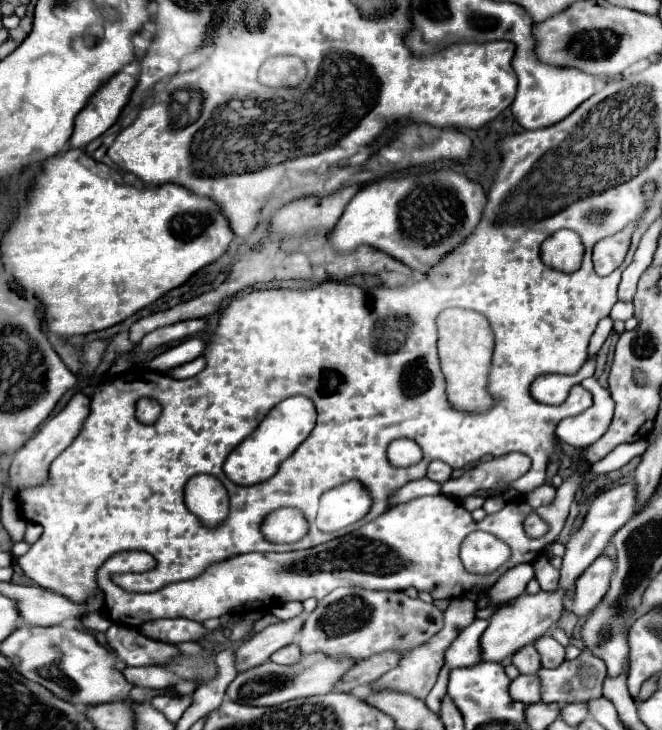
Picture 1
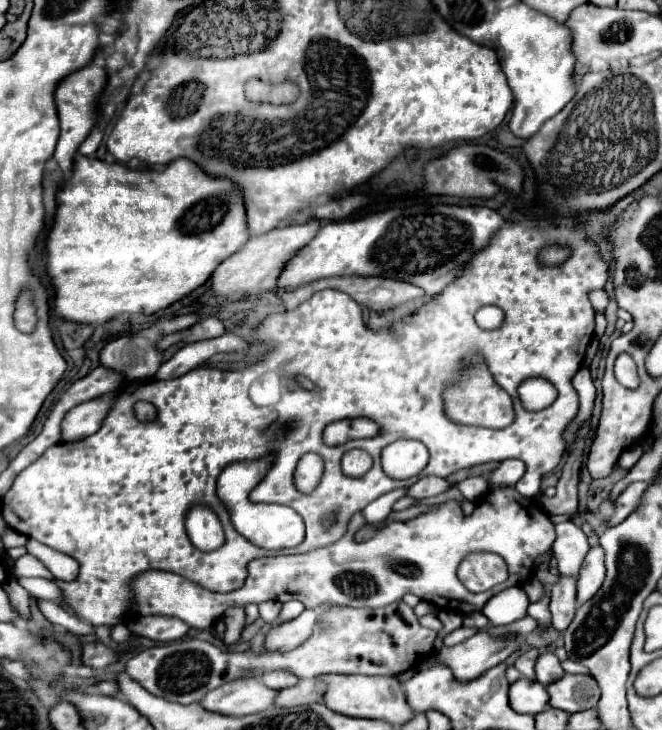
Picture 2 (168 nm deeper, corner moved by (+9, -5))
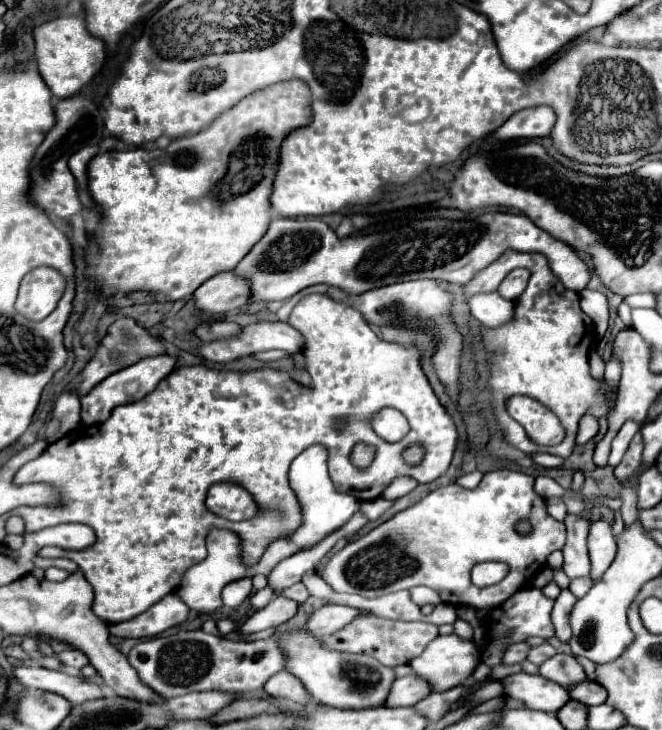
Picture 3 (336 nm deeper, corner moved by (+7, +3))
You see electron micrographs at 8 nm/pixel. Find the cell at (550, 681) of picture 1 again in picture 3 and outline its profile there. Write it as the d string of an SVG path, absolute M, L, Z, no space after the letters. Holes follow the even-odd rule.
M583 680L583 682L577 682L569 688L569 696L571 696L571 700L585 702L585 706L595 706L595 704L605 702L607 690L593 680Z

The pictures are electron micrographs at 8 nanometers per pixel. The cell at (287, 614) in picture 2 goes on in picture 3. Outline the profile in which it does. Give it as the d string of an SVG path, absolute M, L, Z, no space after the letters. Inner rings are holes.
M277 596L273 598L265 608L257 610L243 626L241 626L241 634L251 634L251 632L259 632L259 630L267 630L267 628L275 628L283 622L287 622L289 618L293 618L297 614L299 604L291 598L283 598Z

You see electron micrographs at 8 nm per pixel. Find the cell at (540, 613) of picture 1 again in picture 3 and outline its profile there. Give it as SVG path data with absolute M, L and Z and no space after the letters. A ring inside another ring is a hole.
M457 634L437 636L433 642L429 642L429 646L423 650L421 656L417 656L417 658L413 658L413 662L409 662L413 672L423 676L433 686L435 692L445 692L453 686L461 686L461 684L469 682L471 674L475 672L475 668L479 664L481 664L481 648L477 646L477 642L463 640Z

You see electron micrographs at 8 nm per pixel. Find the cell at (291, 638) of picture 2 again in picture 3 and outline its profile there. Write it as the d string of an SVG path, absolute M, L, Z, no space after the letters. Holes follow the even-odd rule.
M327 604L317 610L313 610L303 626L303 630L311 632L317 638L329 636L335 630L341 630L341 626L349 624L361 610L349 608L349 606L337 606L337 604Z

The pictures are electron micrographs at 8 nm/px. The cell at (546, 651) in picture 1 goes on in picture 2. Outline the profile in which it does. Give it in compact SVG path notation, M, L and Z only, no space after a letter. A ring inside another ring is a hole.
M543 652L543 654L537 658L535 672L537 672L537 680L539 680L543 686L549 686L551 682L559 680L559 678L565 674L563 668L561 668L559 658L557 658L553 652Z

